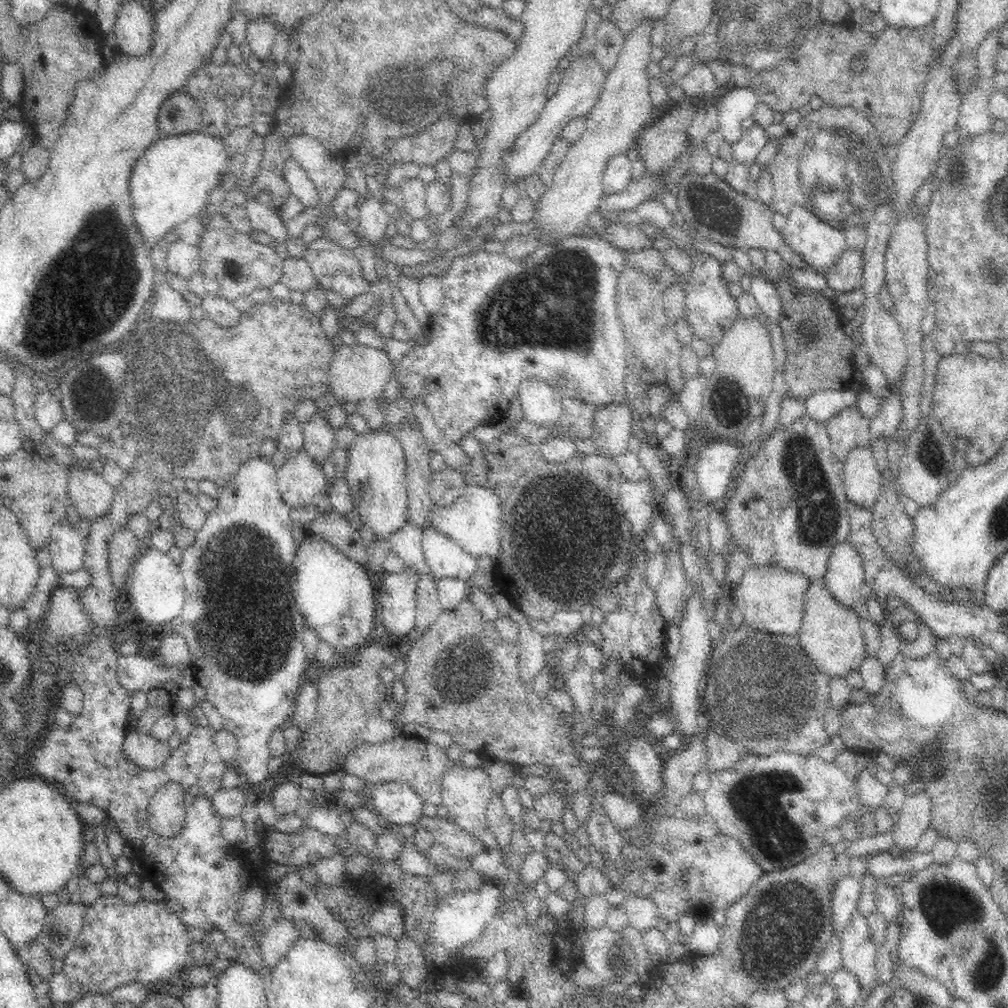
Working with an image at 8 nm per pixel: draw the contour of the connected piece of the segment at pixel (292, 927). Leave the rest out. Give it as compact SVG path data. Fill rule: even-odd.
M284 917L268 927L264 938L260 940L266 968L274 968L281 964L290 955L300 938L303 938L300 927Z

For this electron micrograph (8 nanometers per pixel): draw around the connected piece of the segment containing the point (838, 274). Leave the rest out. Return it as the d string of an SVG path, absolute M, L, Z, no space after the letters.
M847 248L825 276L829 286L840 293L860 287L864 280L864 249Z

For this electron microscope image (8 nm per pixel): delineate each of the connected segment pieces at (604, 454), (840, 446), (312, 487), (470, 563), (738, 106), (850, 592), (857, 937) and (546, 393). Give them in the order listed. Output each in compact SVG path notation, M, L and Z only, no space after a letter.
M629 404L623 405L611 405L606 409L596 411L595 423L592 429L591 441L593 448L592 454L601 456L602 458L609 458L615 460L616 457L622 456L624 452L629 450L629 442L633 436L632 428L636 421L633 419L632 411L630 411Z
M844 408L825 422L830 441L830 450L839 461L845 461L851 450L858 445L870 445L870 419L856 409Z
M302 448L288 453L284 467L278 472L277 484L282 499L294 510L324 501L329 482L322 464Z
M430 525L421 531L422 550L432 576L468 580L478 571L476 559L468 556L448 535Z
M736 87L719 101L717 132L730 147L741 142L742 135L755 123L757 96L749 87Z
M850 543L834 546L824 580L828 592L842 606L852 609L863 605L863 562Z
M856 911L840 934L844 967L858 978L865 991L875 981L877 964L877 944L872 942L868 918Z
M543 378L524 380L519 388L518 400L523 406L524 420L547 427L557 424L563 412L563 397Z

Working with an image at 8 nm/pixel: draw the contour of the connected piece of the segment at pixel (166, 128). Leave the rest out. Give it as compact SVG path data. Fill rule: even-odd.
M182 90L170 95L160 107L158 134L160 139L166 139L201 132L201 120L200 109L192 97Z

